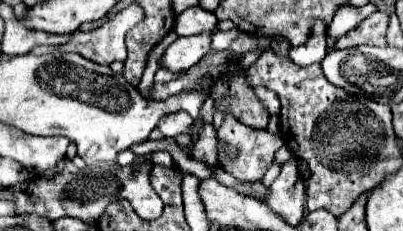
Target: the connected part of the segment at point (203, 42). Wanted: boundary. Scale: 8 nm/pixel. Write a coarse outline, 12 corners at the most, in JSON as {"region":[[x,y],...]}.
{"region":[[210,32],[176,38],[162,56],[170,72],[184,72],[210,52]]}

